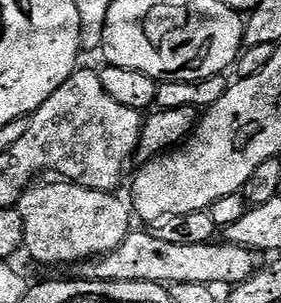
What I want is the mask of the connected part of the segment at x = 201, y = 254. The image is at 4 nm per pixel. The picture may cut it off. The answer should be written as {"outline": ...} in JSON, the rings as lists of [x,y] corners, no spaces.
{"outline":[[[131,230],[115,251],[99,255],[80,267],[81,278],[96,281],[140,281],[141,283],[208,283],[233,285],[242,283],[256,270],[255,252],[225,241],[211,241],[204,245],[172,245],[152,237],[149,230]]]}

